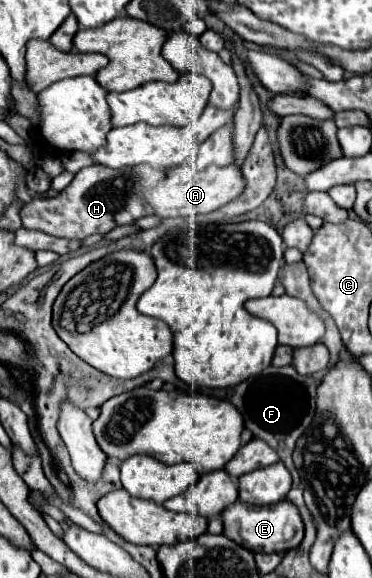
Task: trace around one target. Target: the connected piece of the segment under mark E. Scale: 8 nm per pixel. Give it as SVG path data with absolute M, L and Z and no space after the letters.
M237 500L221 512L221 518L225 528L223 534L251 552L287 552L297 548L303 540L303 520L295 504L289 500L281 500L271 506L253 506Z

